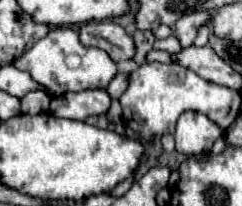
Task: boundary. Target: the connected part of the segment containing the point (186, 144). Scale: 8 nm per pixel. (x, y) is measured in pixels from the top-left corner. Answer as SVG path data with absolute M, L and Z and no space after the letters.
M184 112L178 118L176 132L174 132L176 150L186 156L208 152L212 144L222 136L224 130L200 112Z

